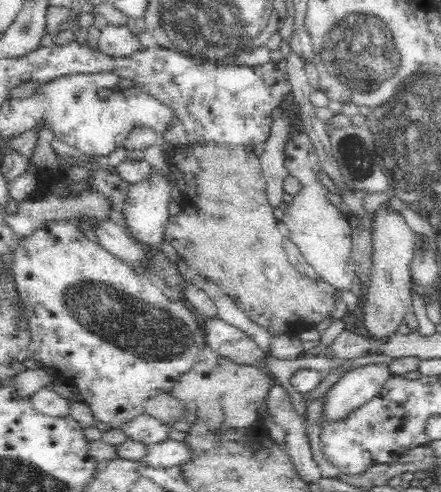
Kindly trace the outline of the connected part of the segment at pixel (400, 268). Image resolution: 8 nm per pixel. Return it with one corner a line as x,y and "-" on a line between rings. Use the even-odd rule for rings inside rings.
386,204
380,206
374,212
372,222
372,254
373,266
368,280
368,293
361,304
364,317
364,325
370,337
384,339
397,332
399,326
404,323
405,315
410,312
412,304
412,280
410,266
415,253
415,233
408,227
402,214
388,208

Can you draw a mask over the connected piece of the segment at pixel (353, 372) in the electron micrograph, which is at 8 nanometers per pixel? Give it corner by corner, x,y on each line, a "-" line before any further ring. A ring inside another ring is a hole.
385,362
348,369
344,376
329,388
320,425
326,424
328,420
346,417
354,409
369,402
381,392
391,375
389,365

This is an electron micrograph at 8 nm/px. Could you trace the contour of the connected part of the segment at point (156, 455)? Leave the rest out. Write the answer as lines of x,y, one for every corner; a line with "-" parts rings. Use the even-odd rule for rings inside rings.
166,439
156,444
146,445
146,454
138,460
142,466
152,468
170,468
180,466
188,460
188,447
182,441

